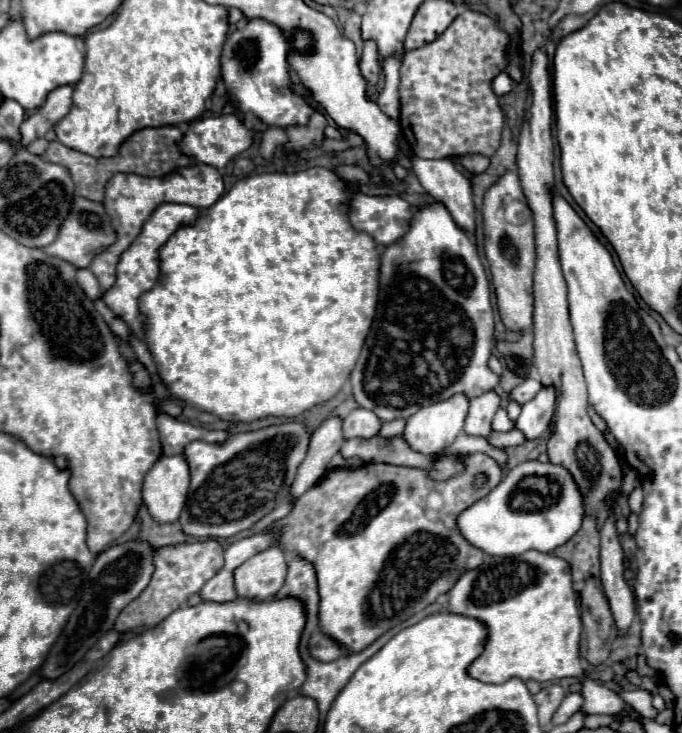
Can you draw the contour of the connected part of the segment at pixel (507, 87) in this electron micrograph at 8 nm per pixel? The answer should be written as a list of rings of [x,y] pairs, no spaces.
[[[501,73],[501,75],[497,75],[497,77],[493,79],[493,91],[495,91],[495,95],[499,95],[499,97],[509,95],[509,93],[513,91],[513,81],[509,79],[507,73]]]

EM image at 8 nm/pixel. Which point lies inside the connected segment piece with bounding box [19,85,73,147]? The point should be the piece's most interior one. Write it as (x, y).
(59, 101)

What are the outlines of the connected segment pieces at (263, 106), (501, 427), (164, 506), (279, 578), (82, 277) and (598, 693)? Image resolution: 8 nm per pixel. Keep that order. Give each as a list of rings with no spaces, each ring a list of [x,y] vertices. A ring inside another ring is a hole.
[[[251,19],[241,31],[235,31],[221,53],[221,69],[223,69],[223,81],[227,85],[229,99],[239,113],[255,113],[259,119],[263,119],[269,125],[305,125],[309,121],[309,115],[313,109],[305,103],[303,97],[293,95],[289,89],[289,71],[287,71],[287,53],[297,47],[299,51],[309,51],[311,37],[309,33],[295,35],[293,41],[289,41],[281,29],[275,25],[263,21],[263,19]]]
[[[499,409],[493,417],[493,431],[509,431],[513,427],[513,423],[509,421],[507,417],[507,411],[505,409]]]
[[[163,455],[143,481],[143,503],[157,523],[175,523],[189,489],[189,467],[183,455]]]
[[[273,545],[253,555],[233,571],[237,597],[253,601],[271,599],[281,589],[285,573],[285,551],[279,545]]]
[[[79,269],[77,271],[77,283],[83,287],[83,291],[85,291],[85,295],[89,297],[89,299],[101,299],[101,285],[99,285],[99,281],[97,281],[97,277],[89,271],[89,269]]]
[[[585,679],[585,709],[589,713],[607,713],[607,715],[619,715],[619,713],[633,713],[633,707],[627,705],[615,691],[597,685],[591,679]]]

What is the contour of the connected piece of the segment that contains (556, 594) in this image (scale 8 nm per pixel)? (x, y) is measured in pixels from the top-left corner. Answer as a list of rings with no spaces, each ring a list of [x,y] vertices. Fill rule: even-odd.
[[[525,551],[523,555],[517,555],[517,557],[491,557],[487,555],[485,561],[489,561],[491,565],[489,567],[477,567],[477,569],[469,569],[465,571],[459,581],[449,589],[447,593],[447,603],[449,603],[449,613],[455,613],[455,615],[465,615],[465,617],[473,617],[477,621],[481,621],[487,629],[487,641],[485,641],[485,649],[483,653],[469,665],[467,673],[477,679],[477,681],[483,681],[483,683],[505,683],[509,679],[521,679],[521,681],[529,681],[529,679],[535,679],[539,683],[545,683],[545,681],[557,681],[557,679],[563,679],[563,677],[583,677],[583,667],[581,667],[581,659],[579,659],[579,639],[581,639],[581,617],[579,617],[579,609],[577,609],[577,601],[575,601],[575,593],[573,593],[573,583],[571,583],[571,569],[569,569],[569,563],[565,559],[559,559],[551,553],[541,553],[541,551]]]

